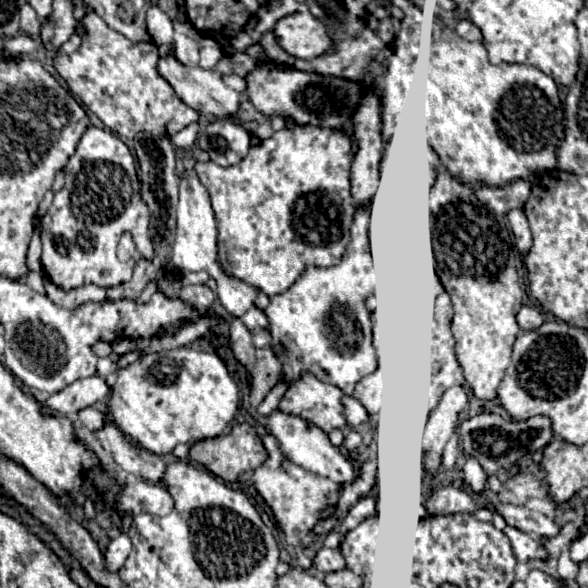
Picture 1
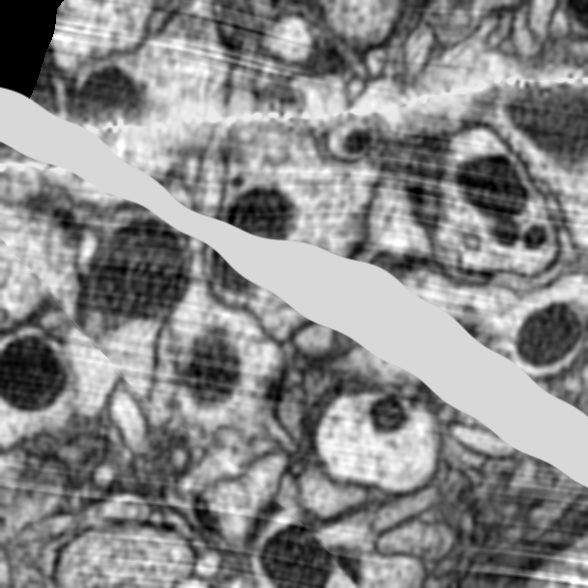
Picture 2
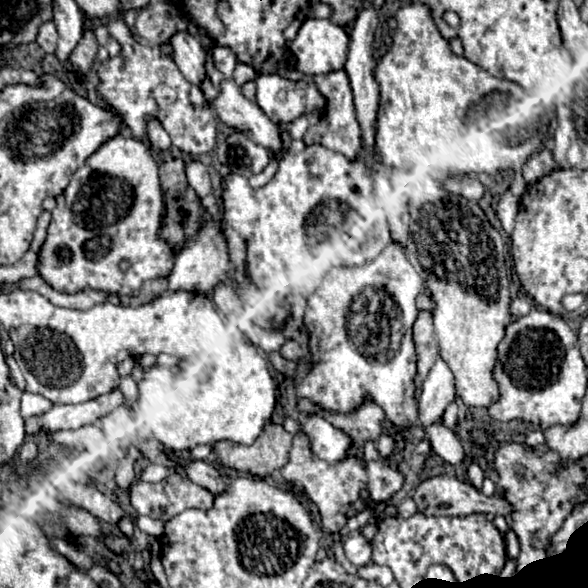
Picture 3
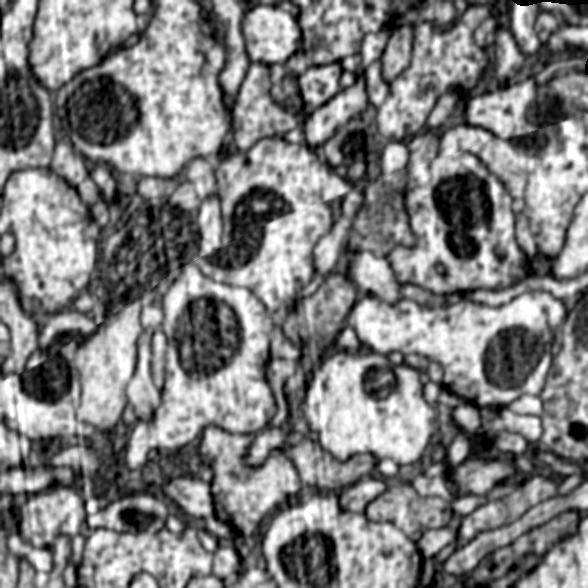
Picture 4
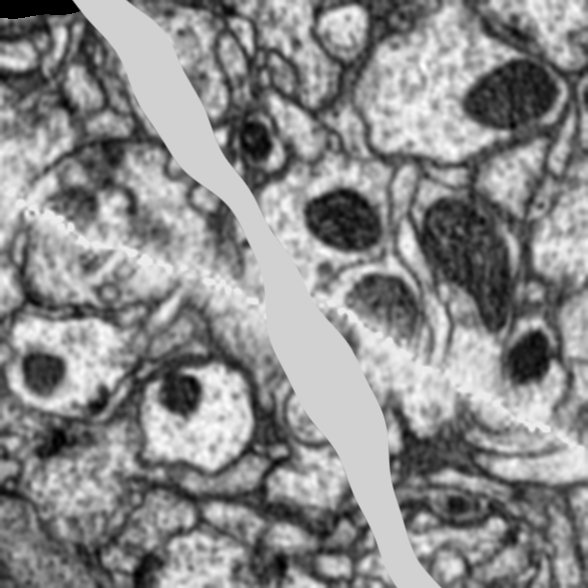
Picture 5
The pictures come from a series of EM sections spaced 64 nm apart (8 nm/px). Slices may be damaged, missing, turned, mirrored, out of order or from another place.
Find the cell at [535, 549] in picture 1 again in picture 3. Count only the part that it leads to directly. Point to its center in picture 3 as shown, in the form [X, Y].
[513, 548]

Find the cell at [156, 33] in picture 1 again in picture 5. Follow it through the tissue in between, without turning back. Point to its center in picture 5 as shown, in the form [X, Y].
[235, 65]

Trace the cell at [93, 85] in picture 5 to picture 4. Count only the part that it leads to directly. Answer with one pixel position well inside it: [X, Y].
[508, 58]

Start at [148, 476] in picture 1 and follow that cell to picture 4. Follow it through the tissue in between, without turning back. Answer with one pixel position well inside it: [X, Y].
[356, 499]

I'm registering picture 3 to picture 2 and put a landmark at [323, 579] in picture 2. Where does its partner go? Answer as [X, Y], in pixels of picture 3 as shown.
[239, 561]

